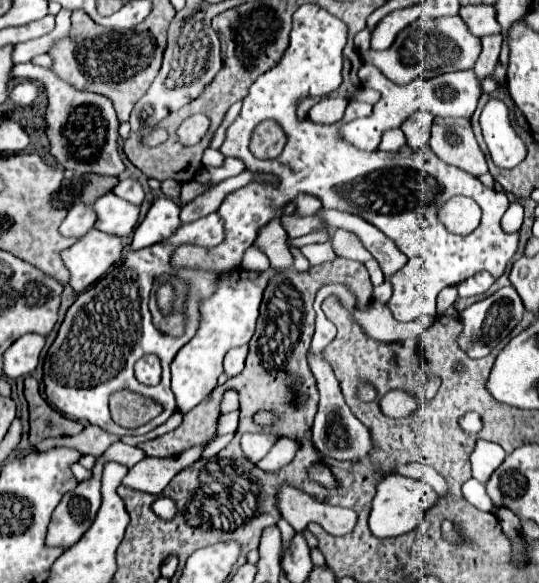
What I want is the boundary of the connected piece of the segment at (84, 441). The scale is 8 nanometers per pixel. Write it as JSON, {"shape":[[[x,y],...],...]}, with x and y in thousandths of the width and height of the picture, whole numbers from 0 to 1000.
{"shape":[[[160,729],[160,736],[148,746],[134,746],[134,750],[96,750],[96,753],[82,753],[78,760],[67,763],[71,774],[89,774],[96,767],[134,767],[141,774],[148,774],[152,780],[174,780],[186,784],[208,760],[226,756],[215,746],[204,746],[197,739],[189,739],[186,732],[174,729]]]}

